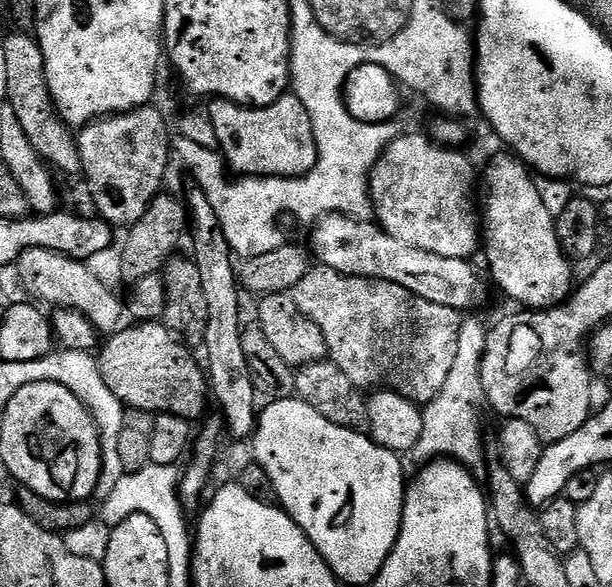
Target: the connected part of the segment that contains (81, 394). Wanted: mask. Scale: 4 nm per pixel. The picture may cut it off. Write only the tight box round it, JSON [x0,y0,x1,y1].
[51,351,127,503]

